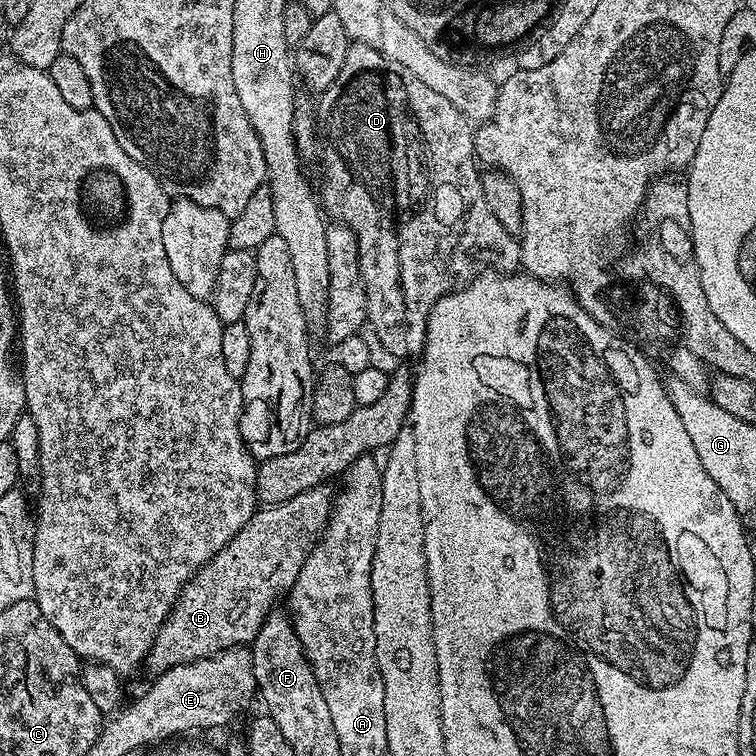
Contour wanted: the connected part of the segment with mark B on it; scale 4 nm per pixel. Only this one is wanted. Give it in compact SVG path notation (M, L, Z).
M327 483L318 485L316 488L306 490L302 494L294 494L286 502L277 504L266 504L257 507L256 513L184 584L180 595L176 597L176 604L169 612L164 624L158 630L158 634L152 643L152 649L148 652L146 668L152 674L159 674L170 670L174 666L182 666L194 662L198 658L212 656L227 648L251 645L252 639L258 634L258 630L271 612L274 610L276 599L285 597L291 592L298 574L312 545L320 539L328 520L332 517L332 506L334 503L334 492Z

